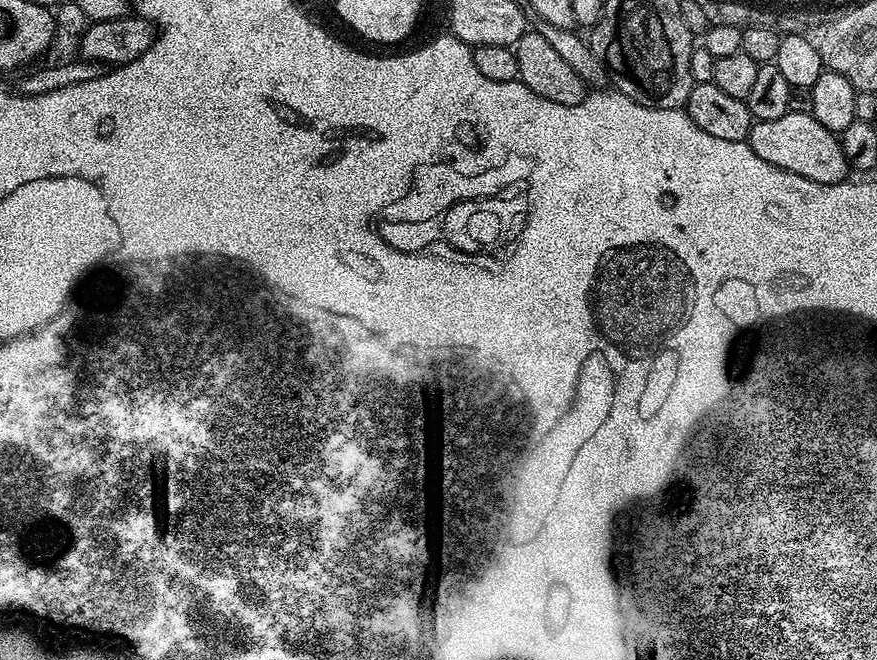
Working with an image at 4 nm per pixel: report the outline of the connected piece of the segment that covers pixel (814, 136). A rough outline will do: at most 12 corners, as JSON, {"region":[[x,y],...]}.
{"region":[[811,113],[755,121],[762,162],[810,182],[850,172],[839,135]]}

